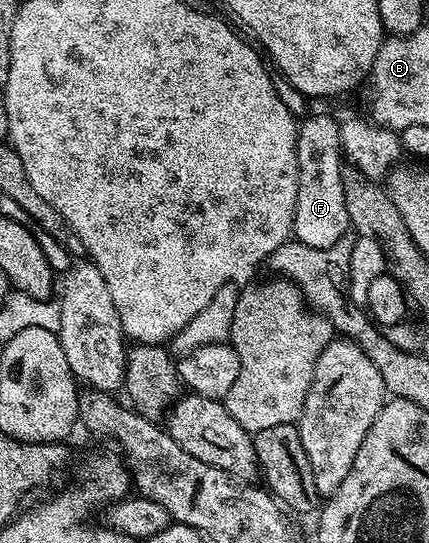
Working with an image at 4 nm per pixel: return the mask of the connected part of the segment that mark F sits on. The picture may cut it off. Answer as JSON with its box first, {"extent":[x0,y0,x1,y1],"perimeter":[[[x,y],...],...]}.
{"extent":[294,113,351,248],"perimeter":[[[308,113],[297,129],[297,208],[295,209],[294,241],[309,248],[329,248],[337,240],[348,237],[351,221],[345,212],[343,172],[345,159],[339,142],[340,119],[327,114]]]}

